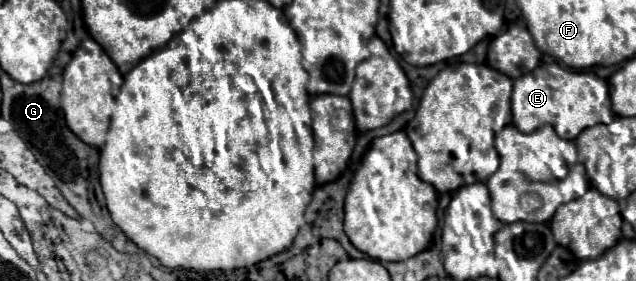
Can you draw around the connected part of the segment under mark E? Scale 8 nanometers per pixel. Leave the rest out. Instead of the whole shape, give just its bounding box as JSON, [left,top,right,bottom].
[512,62,614,140]

